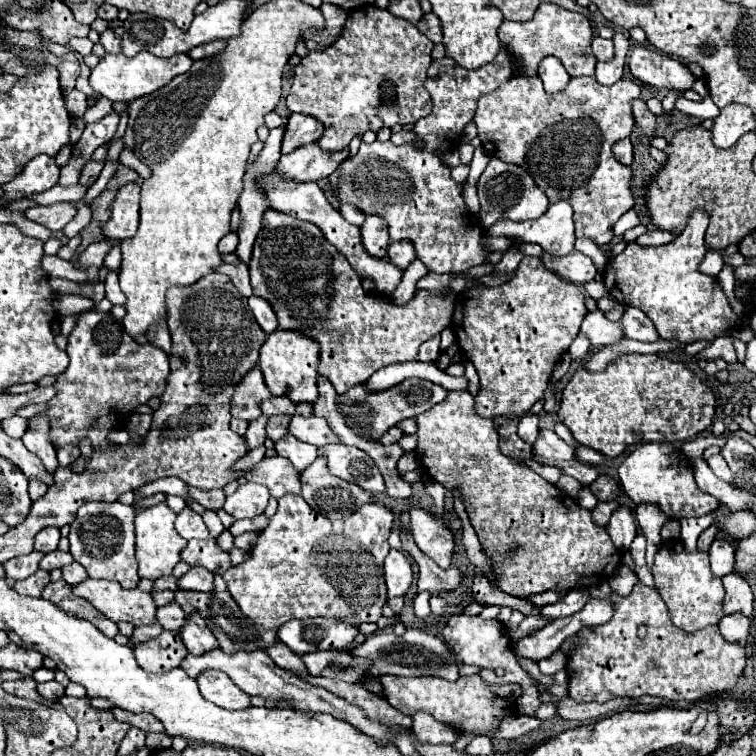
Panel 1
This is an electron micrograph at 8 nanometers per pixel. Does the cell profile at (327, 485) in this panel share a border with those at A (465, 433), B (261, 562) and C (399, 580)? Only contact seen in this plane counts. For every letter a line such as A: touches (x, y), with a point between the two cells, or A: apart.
A: apart
B: touches (329, 515)
C: apart

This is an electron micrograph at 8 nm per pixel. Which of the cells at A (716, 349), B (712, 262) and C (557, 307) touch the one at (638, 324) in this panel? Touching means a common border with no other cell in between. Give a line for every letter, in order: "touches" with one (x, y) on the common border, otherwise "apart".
A: apart
B: apart
C: apart

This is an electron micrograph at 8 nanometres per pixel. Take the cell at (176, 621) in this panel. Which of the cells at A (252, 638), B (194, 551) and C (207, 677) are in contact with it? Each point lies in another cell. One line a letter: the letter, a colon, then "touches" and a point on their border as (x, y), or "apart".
A: touches (181, 607)
B: apart
C: apart

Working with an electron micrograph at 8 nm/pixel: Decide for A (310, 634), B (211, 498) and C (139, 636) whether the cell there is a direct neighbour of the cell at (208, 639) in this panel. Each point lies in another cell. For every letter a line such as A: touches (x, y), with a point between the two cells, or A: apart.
A: apart
B: apart
C: apart

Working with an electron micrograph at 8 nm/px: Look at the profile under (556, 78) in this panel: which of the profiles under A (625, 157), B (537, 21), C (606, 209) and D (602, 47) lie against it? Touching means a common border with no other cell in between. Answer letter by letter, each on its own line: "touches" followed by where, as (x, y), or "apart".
A: apart
B: touches (558, 59)
C: touches (551, 93)
D: apart

